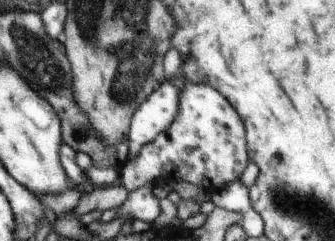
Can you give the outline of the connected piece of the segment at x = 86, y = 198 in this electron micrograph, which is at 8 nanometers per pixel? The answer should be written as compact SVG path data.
M119 181L106 188L90 186L87 189L79 188L79 190L79 203L72 210L73 216L78 217L92 210L103 212L117 206L119 207L128 194Z

